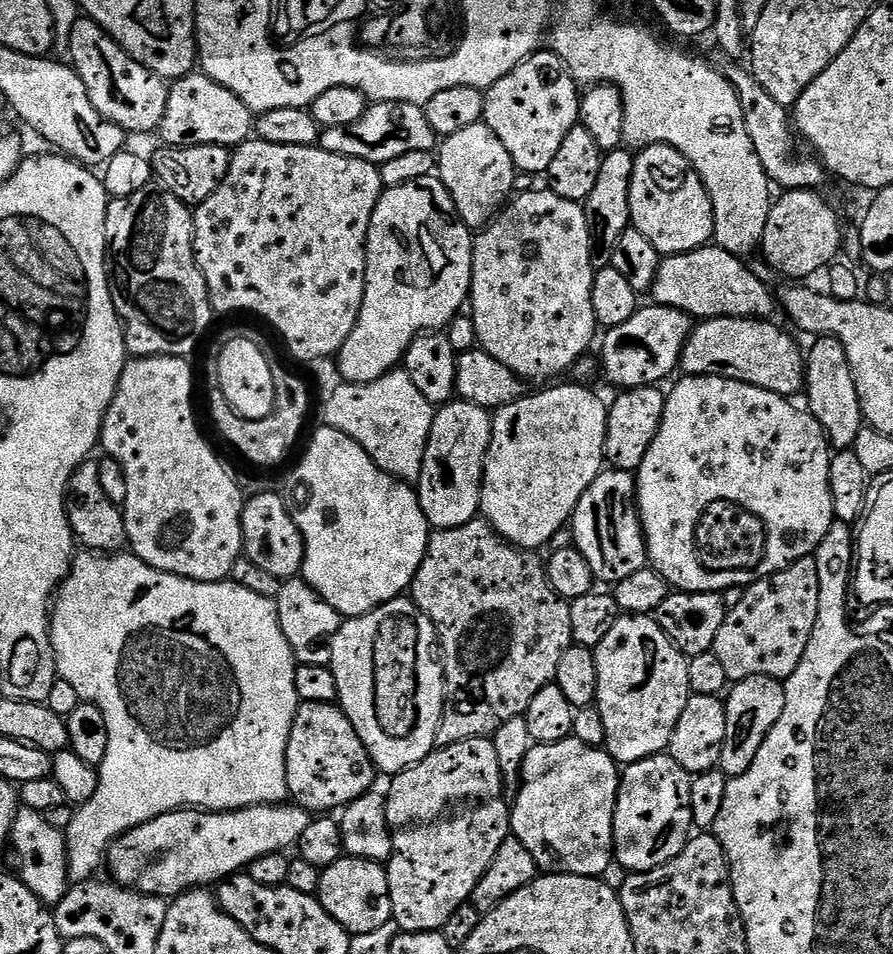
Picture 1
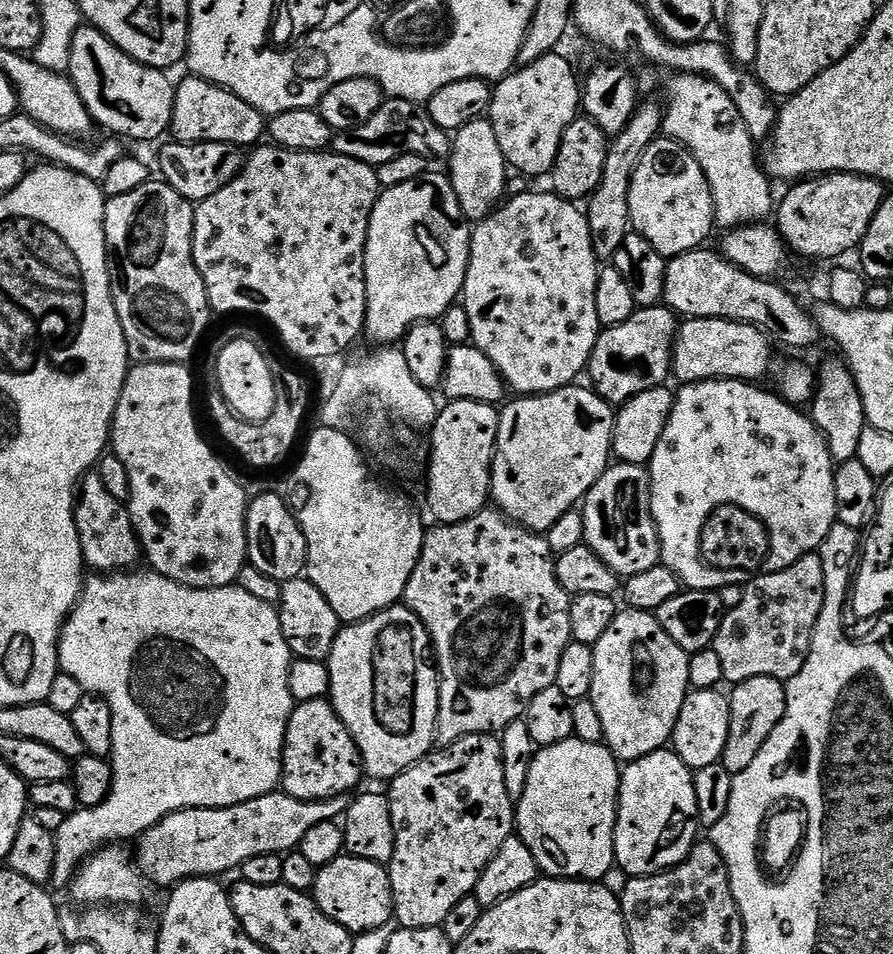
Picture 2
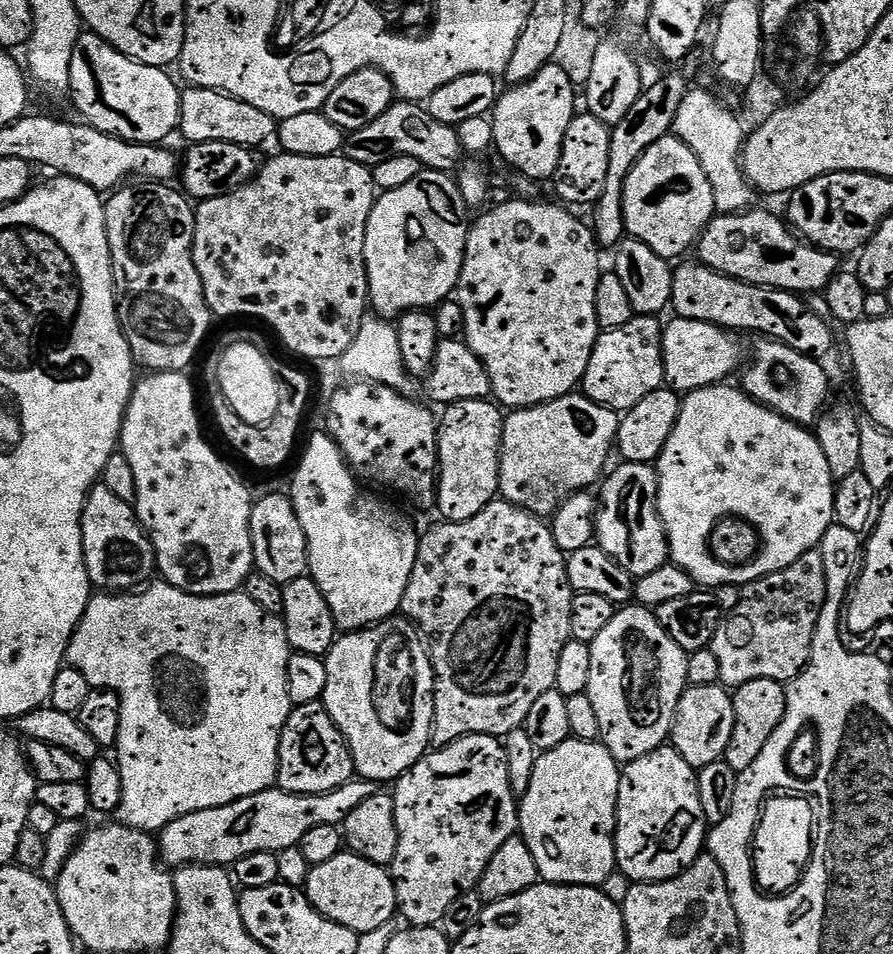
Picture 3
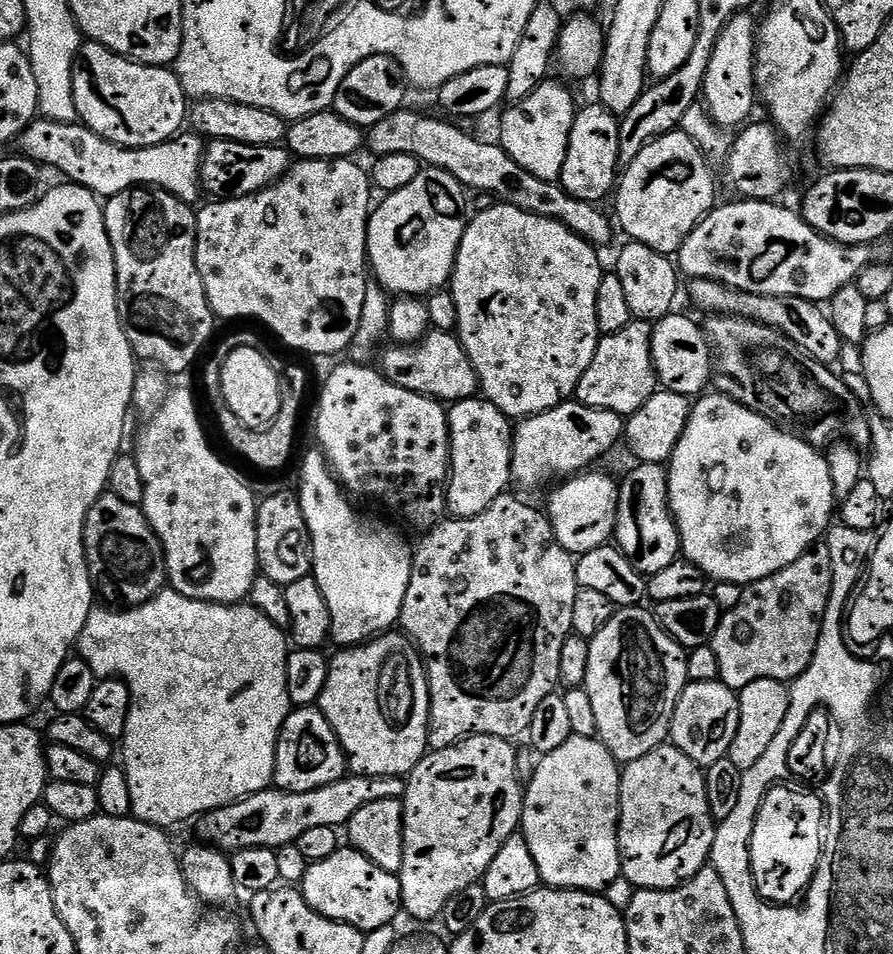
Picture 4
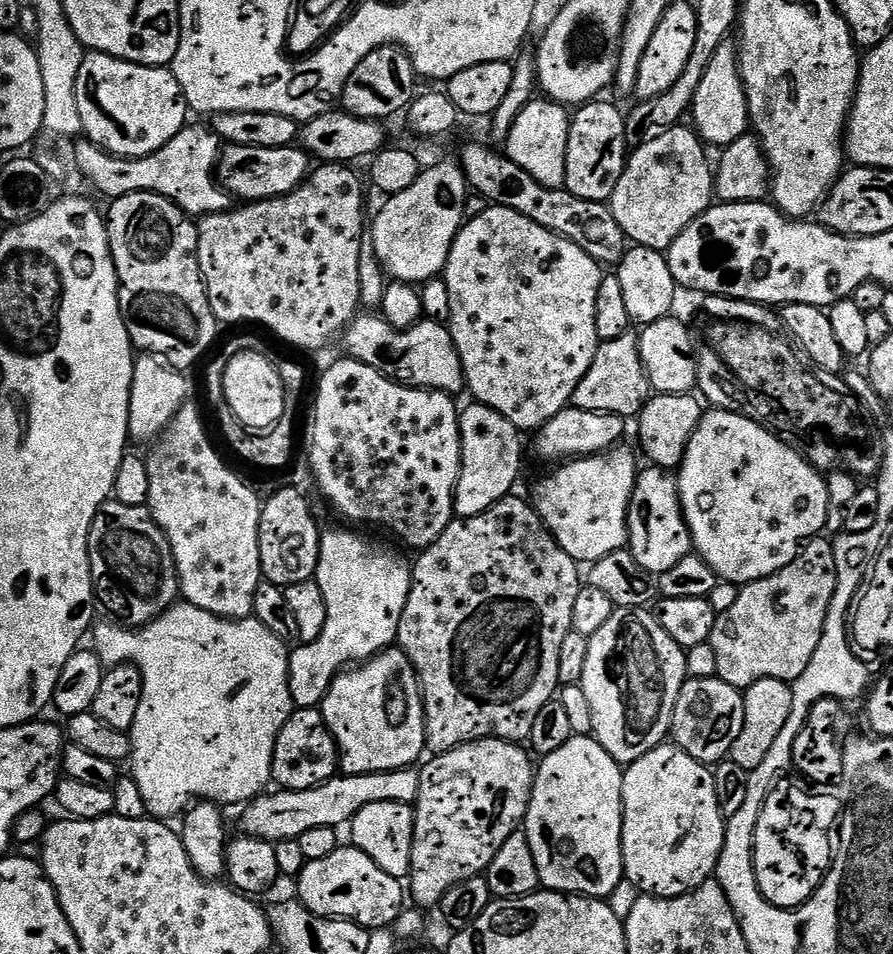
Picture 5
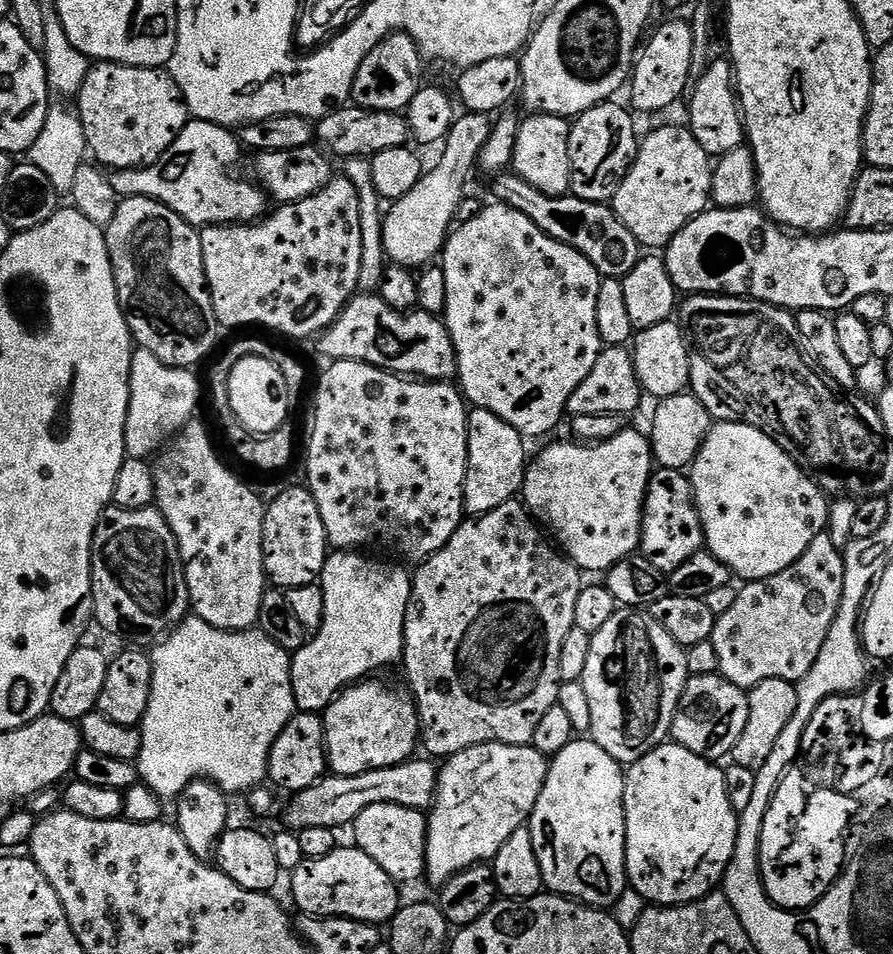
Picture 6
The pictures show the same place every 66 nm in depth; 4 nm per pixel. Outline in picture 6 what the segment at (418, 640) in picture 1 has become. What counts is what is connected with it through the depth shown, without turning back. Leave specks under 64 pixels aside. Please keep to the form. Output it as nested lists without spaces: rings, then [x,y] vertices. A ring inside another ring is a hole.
[[[365,678],[347,688],[324,709],[322,719],[324,721],[324,744],[328,747],[328,767],[338,776],[357,776],[366,774],[366,770],[378,770],[379,768],[389,768],[395,764],[401,764],[403,760],[413,759],[415,748],[418,748],[420,740],[420,715],[416,712],[416,702],[412,699],[412,693],[403,683],[387,684],[384,678]]]

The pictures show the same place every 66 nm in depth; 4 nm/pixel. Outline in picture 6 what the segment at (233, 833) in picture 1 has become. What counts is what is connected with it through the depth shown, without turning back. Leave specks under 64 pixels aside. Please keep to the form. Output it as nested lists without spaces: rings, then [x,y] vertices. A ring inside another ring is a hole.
[[[413,758],[403,760],[401,764],[395,764],[389,768],[378,770],[366,770],[366,774],[357,776],[325,775],[314,786],[295,793],[288,804],[288,813],[284,820],[289,829],[299,830],[310,826],[326,826],[327,828],[343,829],[342,826],[350,826],[366,810],[366,806],[378,806],[379,804],[397,804],[407,808],[419,808],[428,810],[436,798],[436,777],[438,768],[431,759]]]

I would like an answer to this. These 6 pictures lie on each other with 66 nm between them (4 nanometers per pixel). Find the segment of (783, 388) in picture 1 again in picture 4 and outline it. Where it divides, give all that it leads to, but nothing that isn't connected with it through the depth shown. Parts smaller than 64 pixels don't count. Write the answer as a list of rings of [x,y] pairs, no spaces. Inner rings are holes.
[[[669,314],[655,321],[652,329],[652,361],[656,379],[665,392],[696,398],[709,387],[713,379],[714,353],[703,327],[688,316],[676,315]]]

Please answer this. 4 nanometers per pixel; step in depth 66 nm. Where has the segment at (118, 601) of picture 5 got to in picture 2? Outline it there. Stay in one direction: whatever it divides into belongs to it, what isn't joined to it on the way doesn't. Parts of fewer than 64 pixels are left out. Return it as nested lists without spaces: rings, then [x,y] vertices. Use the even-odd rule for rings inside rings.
[[[93,470],[80,482],[76,497],[76,525],[82,546],[85,565],[100,574],[115,574],[132,570],[141,563],[140,539],[132,525],[128,505],[123,500],[113,498],[106,490],[99,471]]]

